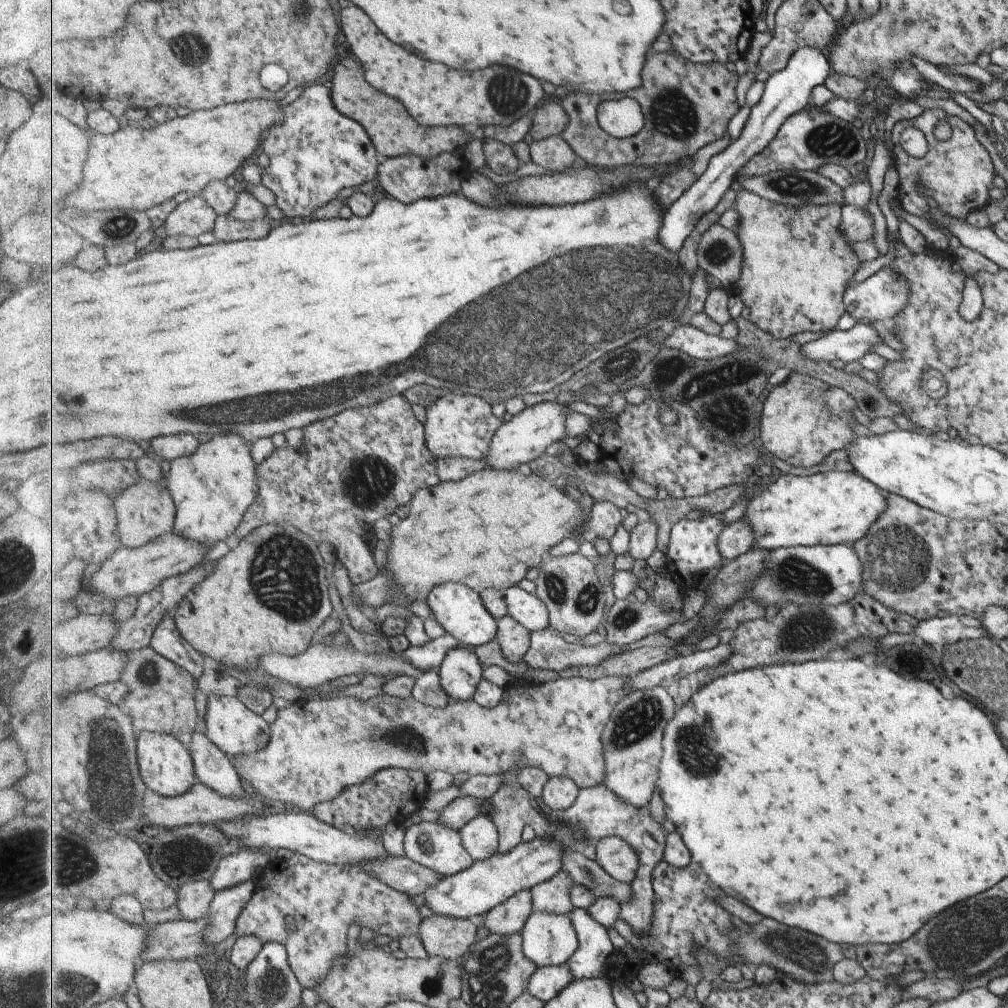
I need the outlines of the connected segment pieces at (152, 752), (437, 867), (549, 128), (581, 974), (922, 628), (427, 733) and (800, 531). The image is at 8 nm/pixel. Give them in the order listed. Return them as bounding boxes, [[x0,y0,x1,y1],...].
[[137,732,197,797],[404,821,475,875],[529,102,571,141],[568,908,613,980],[913,615,989,648],[233,675,633,812],[744,471,885,550]]

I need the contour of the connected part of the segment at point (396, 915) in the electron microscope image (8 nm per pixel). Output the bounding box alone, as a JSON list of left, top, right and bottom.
[235,853,424,988]

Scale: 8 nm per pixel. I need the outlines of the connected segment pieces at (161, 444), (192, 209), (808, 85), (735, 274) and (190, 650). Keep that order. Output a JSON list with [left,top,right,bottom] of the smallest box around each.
[[149,434,201,462],[163,195,219,239],[661,48,830,252],[697,223,743,288],[152,612,205,681]]

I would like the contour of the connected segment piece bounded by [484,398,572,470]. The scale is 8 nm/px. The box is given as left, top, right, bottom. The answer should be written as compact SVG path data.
M551 398L526 408L523 412L513 415L511 420L505 422L495 433L492 449L484 460L490 470L515 470L521 464L533 462L535 458L545 454L545 450L556 442L567 438L565 420L569 418L572 410L568 405L560 404Z

